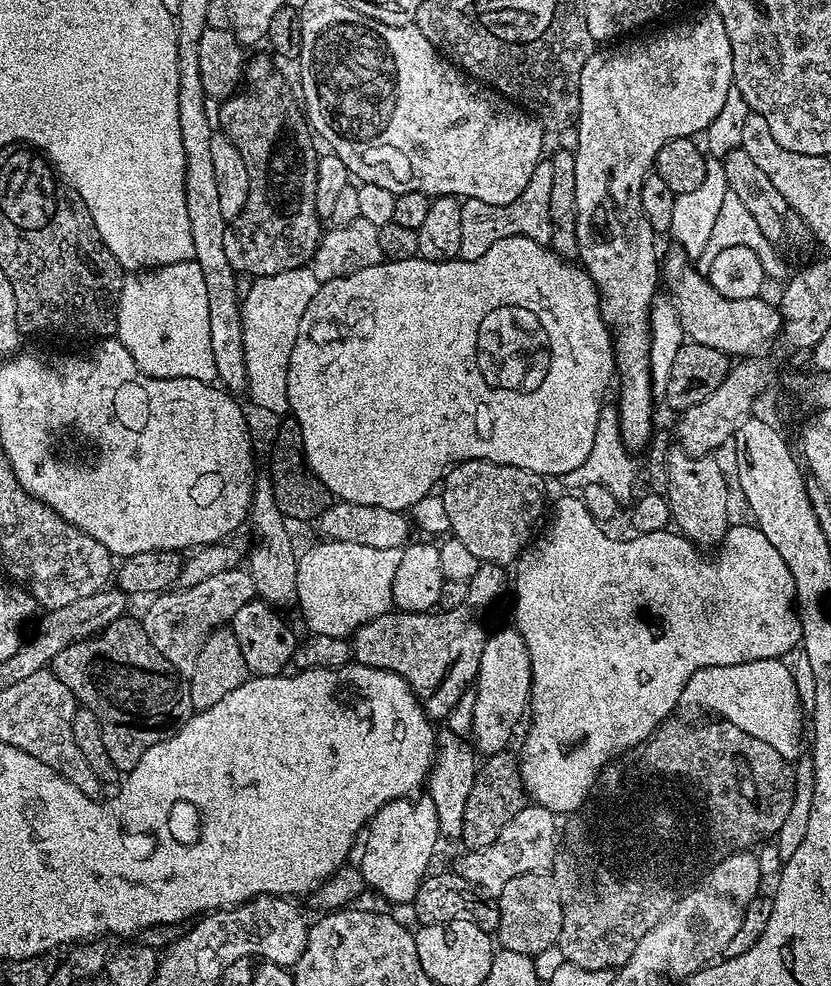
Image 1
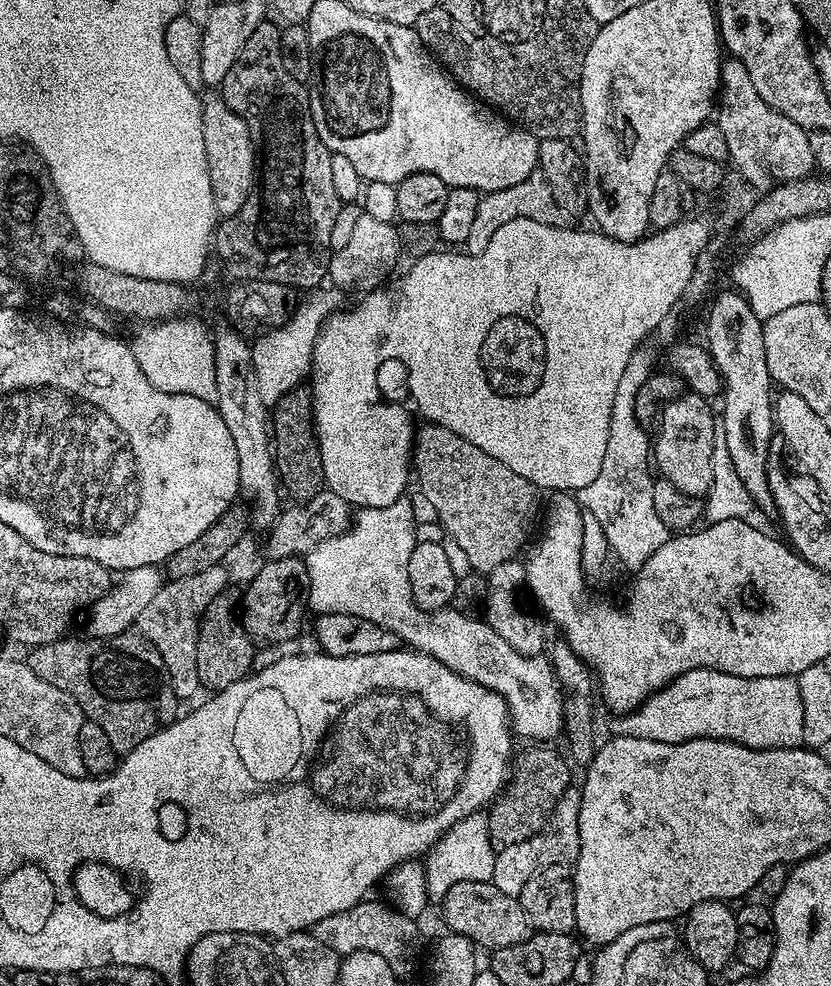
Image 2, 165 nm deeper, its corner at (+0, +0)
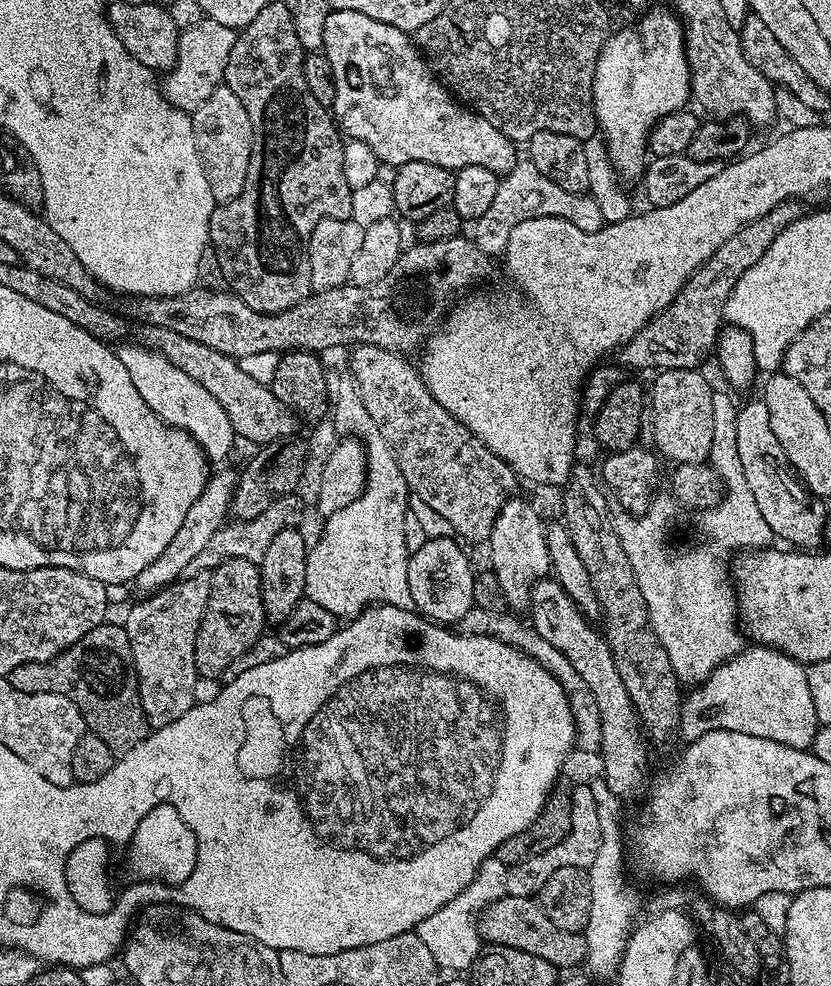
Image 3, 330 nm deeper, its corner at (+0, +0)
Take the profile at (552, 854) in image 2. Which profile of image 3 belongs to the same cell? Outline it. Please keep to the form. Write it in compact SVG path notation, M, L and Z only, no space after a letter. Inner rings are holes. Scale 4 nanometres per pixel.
M581 782L577 788L571 789L571 794L570 834L566 834L566 838L562 838L558 846L550 846L550 850L542 850L542 854L534 854L526 858L526 862L511 865L506 874L507 895L535 897L542 890L542 886L546 886L554 870L562 870L562 866L588 869L597 857L598 846L602 843L602 831L598 823L597 803L594 802L593 791L588 788L587 783Z

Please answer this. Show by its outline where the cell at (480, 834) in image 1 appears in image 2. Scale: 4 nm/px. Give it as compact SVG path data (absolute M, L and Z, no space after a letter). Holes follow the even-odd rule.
M528 746L521 756L519 753L515 757L514 767L511 769L510 779L507 781L504 791L492 801L486 812L493 845L500 848L514 846L514 842L522 842L526 838L544 831L558 798L562 798L562 794L573 783L572 772L568 769L569 761L564 756L563 758L552 749L552 746Z

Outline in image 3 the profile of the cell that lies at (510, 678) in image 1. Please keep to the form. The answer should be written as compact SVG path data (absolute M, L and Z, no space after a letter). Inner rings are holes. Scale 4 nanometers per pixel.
M510 498L504 503L486 541L486 547L492 551L490 570L502 585L502 594L506 594L506 602L512 610L527 609L537 580L545 579L552 571L550 550L546 546L546 520L536 513L534 505L516 499Z

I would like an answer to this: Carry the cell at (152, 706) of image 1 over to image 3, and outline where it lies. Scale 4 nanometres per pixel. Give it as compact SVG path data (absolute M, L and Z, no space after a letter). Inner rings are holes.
M102 623L54 658L14 666L7 677L10 686L22 690L22 694L62 694L70 698L82 714L85 729L102 738L113 754L134 750L138 742L148 737L150 725L140 705L130 642L119 623Z

